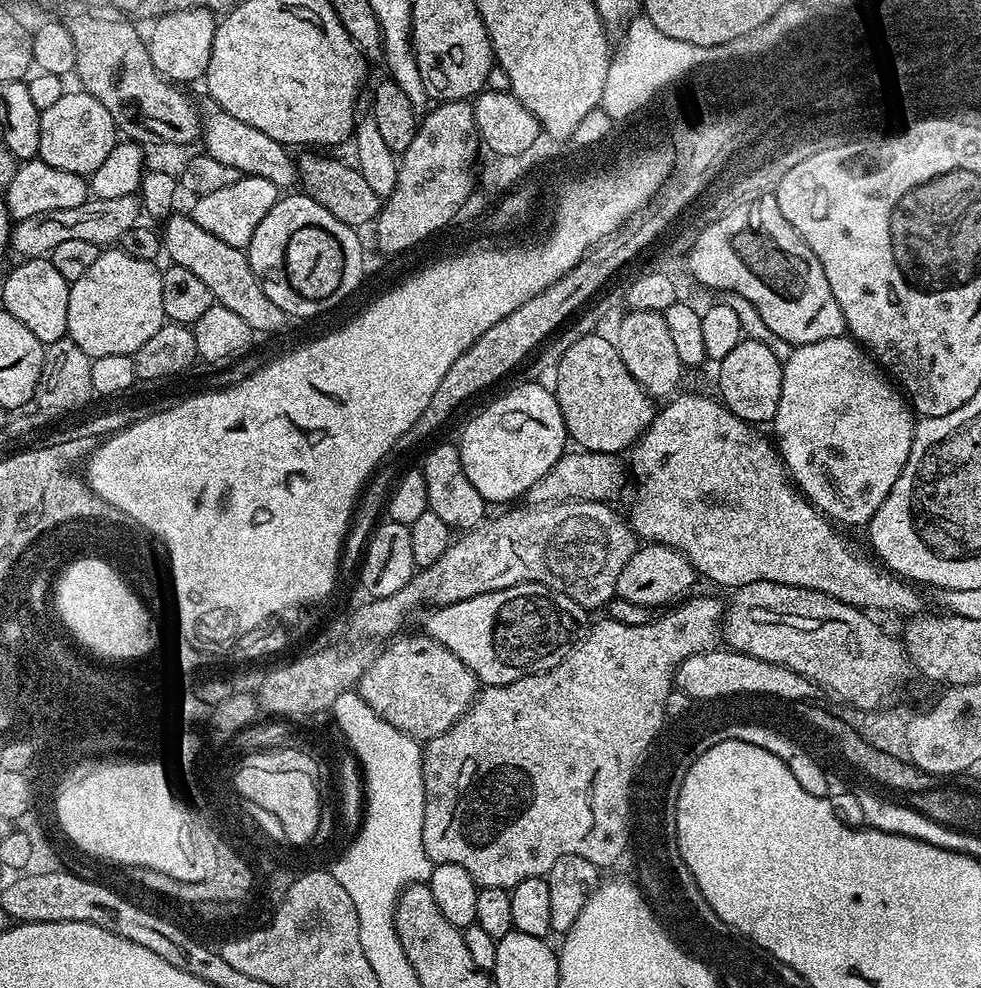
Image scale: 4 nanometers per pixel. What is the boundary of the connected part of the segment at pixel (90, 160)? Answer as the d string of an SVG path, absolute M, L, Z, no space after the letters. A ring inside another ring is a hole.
M79 90L80 92L65 91L62 98L58 98L58 102L54 102L54 106L50 106L50 110L40 113L40 154L39 159L42 161L43 167L53 168L54 170L66 170L70 174L78 174L79 176L89 178L94 175L95 171L102 166L102 162L109 157L110 152L114 150L118 143L118 129L116 119L110 114L110 110L106 110L106 106L98 98L94 98L87 90Z

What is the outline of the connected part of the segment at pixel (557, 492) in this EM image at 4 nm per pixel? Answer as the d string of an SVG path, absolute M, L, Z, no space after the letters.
M568 450L564 455L530 486L526 497L529 505L557 504L559 500L603 500L616 502L624 492L624 487L629 486L630 476L626 471L619 455L610 452L586 452L583 450Z

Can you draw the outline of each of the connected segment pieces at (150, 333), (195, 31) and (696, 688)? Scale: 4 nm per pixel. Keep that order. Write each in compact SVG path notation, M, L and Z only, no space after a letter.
M119 246L109 247L101 251L98 262L82 274L82 278L71 281L70 306L66 310L68 323L67 339L86 350L86 354L93 360L106 358L110 354L122 354L135 357L136 352L146 341L154 338L164 323L164 307L162 306L162 271L153 261L142 258L130 258Z
M205 8L178 10L158 17L151 25L146 55L157 72L169 82L196 80L199 76L201 79L208 70L217 23L217 17Z
M724 646L690 654L690 658L686 658L686 662L682 662L674 674L674 688L679 695L687 696L689 700L721 700L743 694L748 698L811 701L812 695L818 692L812 681L786 666L762 662L750 654L733 652Z

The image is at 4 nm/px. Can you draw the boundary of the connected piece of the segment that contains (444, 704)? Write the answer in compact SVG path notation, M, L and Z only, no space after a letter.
M400 634L376 661L364 669L358 685L360 697L396 729L421 742L445 733L466 712L478 695L476 675L427 634Z

